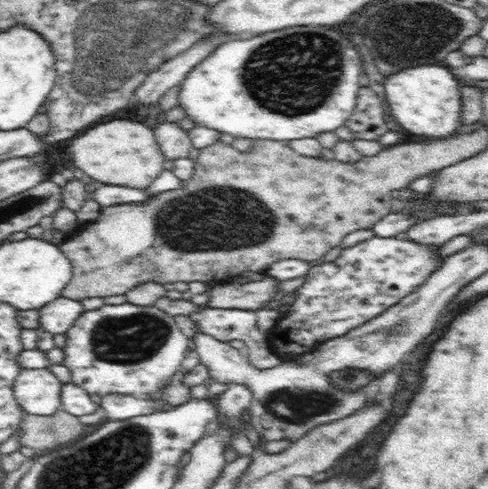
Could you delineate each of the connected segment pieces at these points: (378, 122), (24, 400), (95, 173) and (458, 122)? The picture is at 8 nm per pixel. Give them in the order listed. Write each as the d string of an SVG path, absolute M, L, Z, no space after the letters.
M362 87L355 111L346 120L349 132L356 140L375 141L388 132L382 117L382 100L369 87Z
M24 369L15 380L15 399L28 415L55 415L63 408L62 385L50 369Z
M131 119L98 122L81 136L73 138L69 149L73 166L82 170L85 178L130 188L148 188L164 170L164 162L167 161L156 140L154 128Z
M444 64L426 65L402 70L384 81L385 100L391 109L391 117L406 132L428 138L448 138L460 130L463 120L462 82L452 69Z

